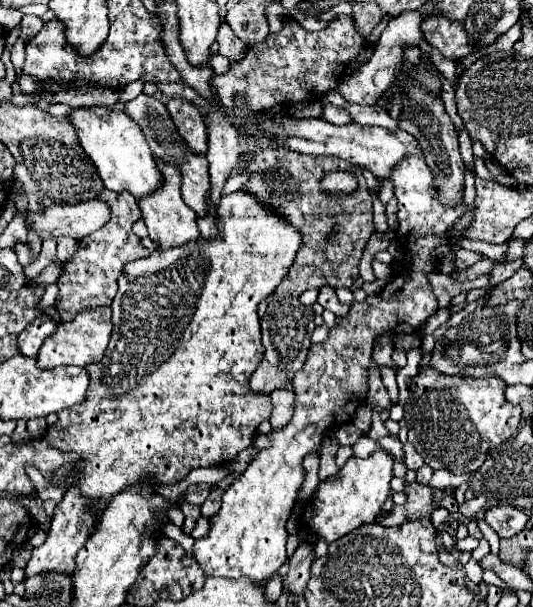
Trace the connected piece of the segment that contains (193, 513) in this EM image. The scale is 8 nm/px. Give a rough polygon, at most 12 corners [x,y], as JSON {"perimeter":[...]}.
{"perimeter":[[180,503],[184,513],[182,531],[188,535],[200,517],[200,505]]}

